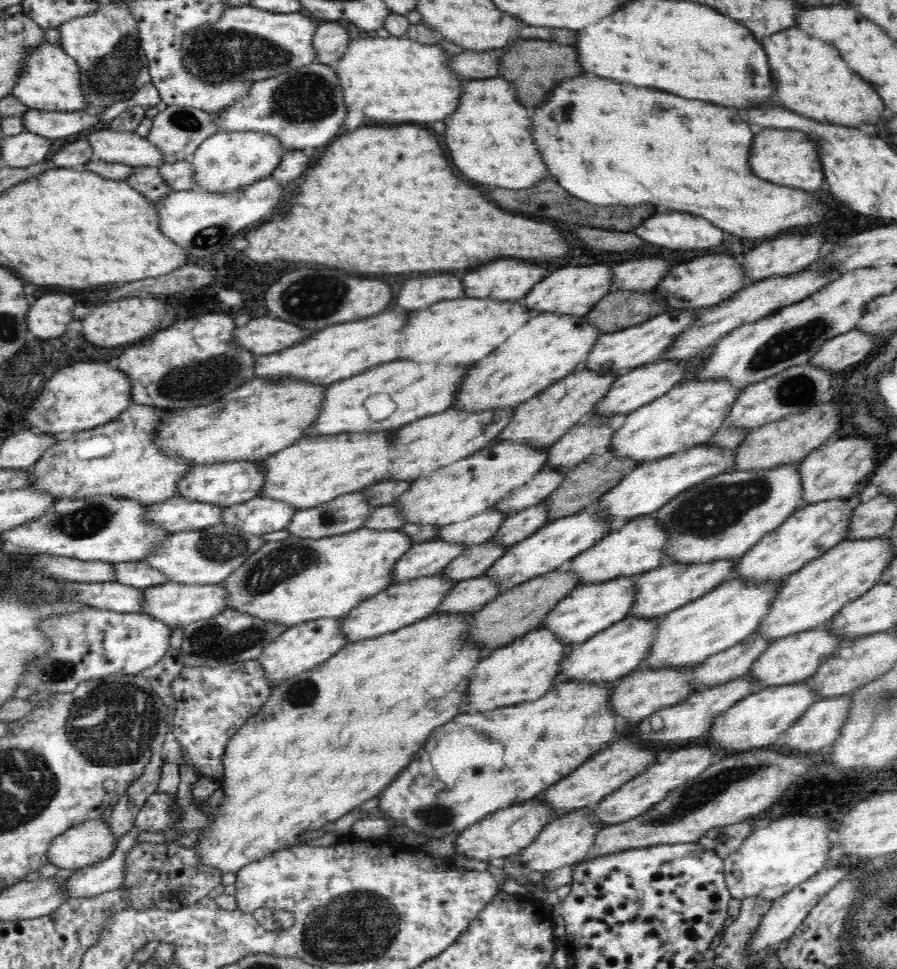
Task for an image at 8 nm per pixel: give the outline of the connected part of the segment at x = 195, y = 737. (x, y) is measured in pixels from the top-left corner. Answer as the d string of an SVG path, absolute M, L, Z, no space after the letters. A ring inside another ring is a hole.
M256 659L253 661L235 662L234 664L224 665L220 668L183 668L176 682L172 684L174 697L176 697L176 705L178 705L176 706L176 718L174 718L175 727L172 737L177 737L177 739L180 740L180 743L184 745L184 753L188 754L188 759L190 759L192 763L195 763L197 768L199 768L199 772L203 772L206 776L216 776L218 780L221 772L221 757L224 755L225 745L228 743L228 738L232 736L237 728L240 728L241 724L246 723L248 718L253 717L262 709L262 706L268 698L269 689L272 688L274 687L268 687L266 685L266 681L262 676L261 666L256 662Z

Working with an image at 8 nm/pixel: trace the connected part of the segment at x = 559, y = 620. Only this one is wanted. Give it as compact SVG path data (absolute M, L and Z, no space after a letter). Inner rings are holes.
M633 578L616 579L610 583L578 586L562 597L537 621L535 630L548 631L552 638L560 641L567 649L582 644L597 632L624 619L629 601L632 600L633 581Z

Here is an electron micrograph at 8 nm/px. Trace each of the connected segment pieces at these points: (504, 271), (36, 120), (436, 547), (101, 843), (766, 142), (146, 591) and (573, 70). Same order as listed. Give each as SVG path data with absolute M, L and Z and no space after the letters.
M498 260L462 278L466 298L492 298L514 302L524 298L536 282L542 280L542 268L520 264L516 260Z
M30 109L23 116L26 130L40 136L55 140L68 136L84 137L102 126L100 115L88 114L85 111L46 112L40 109Z
M426 541L411 547L400 557L390 570L388 584L410 583L414 579L423 579L438 575L444 566L448 566L460 552L460 545Z
M88 820L56 836L46 848L45 862L59 870L79 870L107 859L114 844L105 822Z
M764 128L764 134L756 136L752 150L752 168L756 168L756 174L764 176L764 180L776 180L776 184L788 184L792 188L818 190L824 184L824 168L818 142L802 130Z
M176 583L158 584L140 589L140 608L137 612L148 616L156 622L164 623L167 627L186 627L199 620L206 620L216 616L225 609L224 591L217 585L180 586Z
M516 40L515 45L501 58L503 67L499 77L512 81L519 89L519 99L528 108L542 107L551 102L555 88L564 81L584 74L582 64L578 62L579 52L576 46L560 44L552 40Z

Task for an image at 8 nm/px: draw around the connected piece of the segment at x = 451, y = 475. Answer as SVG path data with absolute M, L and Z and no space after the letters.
M489 443L468 458L437 468L431 476L410 483L400 496L390 502L390 507L396 511L402 524L447 527L482 514L509 492L524 486L544 467L544 458L546 450L534 451L530 447Z

